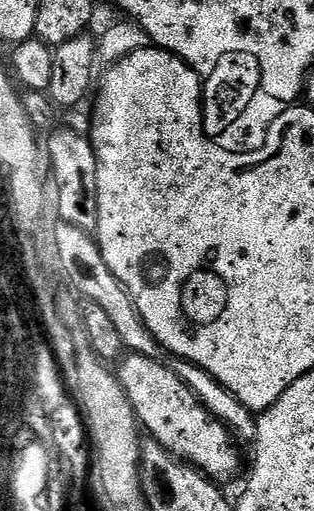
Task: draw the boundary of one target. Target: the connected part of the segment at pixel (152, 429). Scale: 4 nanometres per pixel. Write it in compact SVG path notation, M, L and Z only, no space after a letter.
M131 353L123 356L122 360L117 362L116 374L119 382L123 385L124 391L127 393L128 399L131 401L139 426L146 433L147 431L150 432L149 436L153 440L157 441L159 445L163 445L170 453L173 453L178 460L193 465L195 469L202 470L207 477L215 482L223 483L222 481L237 475L238 468L242 465L242 457L238 454L239 442L225 423L217 421L203 407L196 394L170 370L169 364L156 359L148 359L144 355Z

